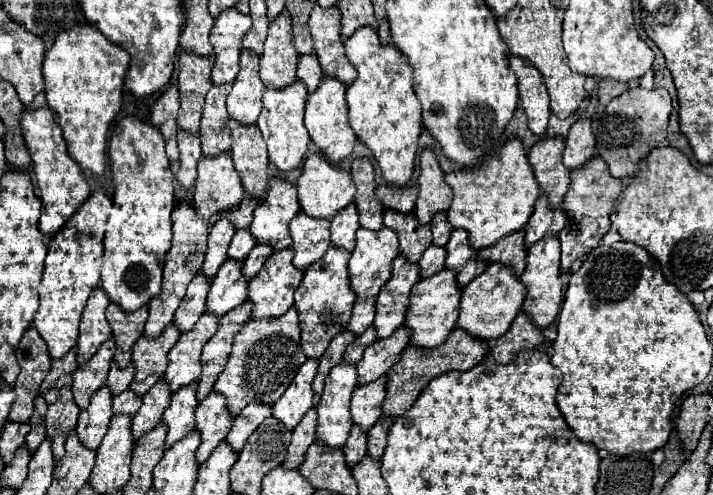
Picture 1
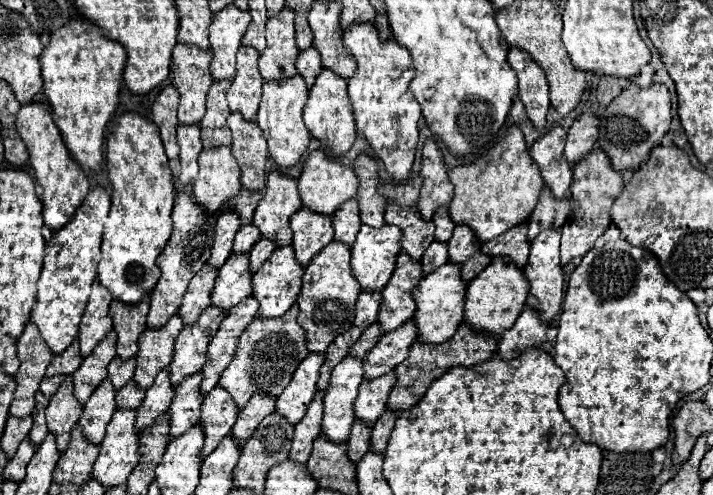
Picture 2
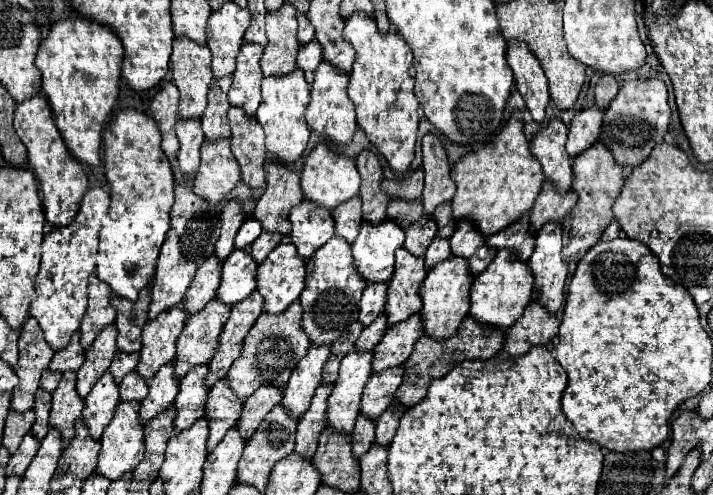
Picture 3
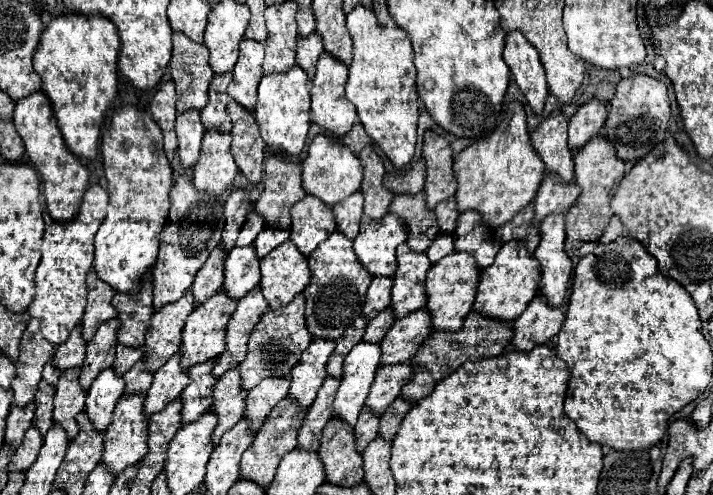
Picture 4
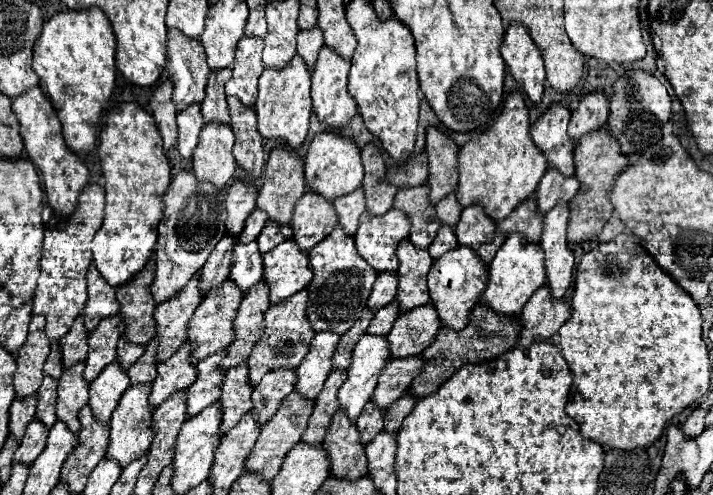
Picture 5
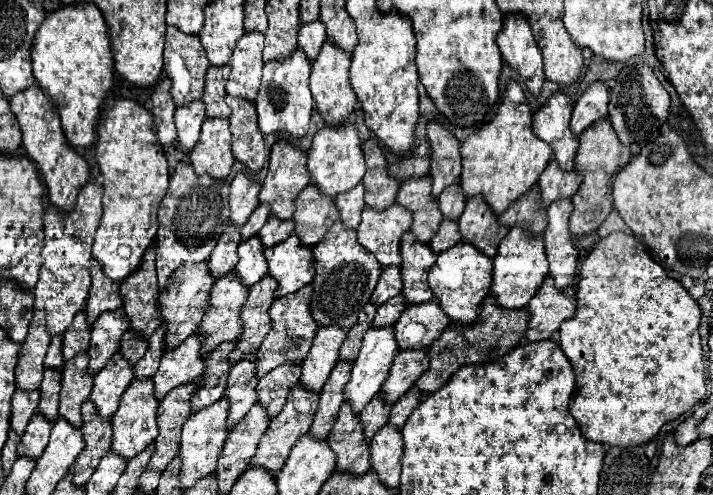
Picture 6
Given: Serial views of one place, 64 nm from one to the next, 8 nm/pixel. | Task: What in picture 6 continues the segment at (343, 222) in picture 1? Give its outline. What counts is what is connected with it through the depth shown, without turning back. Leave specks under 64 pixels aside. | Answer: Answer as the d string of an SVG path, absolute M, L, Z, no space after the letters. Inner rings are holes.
M362 182L356 184L346 194L336 196L336 206L340 210L340 220L346 228L356 228L360 224L360 214L364 210L364 186Z

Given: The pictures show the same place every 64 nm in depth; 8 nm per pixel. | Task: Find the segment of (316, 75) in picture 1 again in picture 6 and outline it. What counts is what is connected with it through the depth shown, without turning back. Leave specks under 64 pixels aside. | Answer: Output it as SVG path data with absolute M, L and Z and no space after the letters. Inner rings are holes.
M318 20L316 24L300 24L298 48L306 52L310 60L314 60L326 40L326 26Z

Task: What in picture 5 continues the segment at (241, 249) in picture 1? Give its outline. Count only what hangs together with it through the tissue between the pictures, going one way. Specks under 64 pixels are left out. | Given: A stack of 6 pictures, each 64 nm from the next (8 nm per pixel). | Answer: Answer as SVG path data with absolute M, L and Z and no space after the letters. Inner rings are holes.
M256 208L256 210L250 214L250 218L246 220L244 230L242 230L242 234L238 236L238 242L240 242L240 244L248 244L248 242L256 240L258 234L260 234L260 230L264 228L266 222L268 222L266 212L262 212L260 208Z

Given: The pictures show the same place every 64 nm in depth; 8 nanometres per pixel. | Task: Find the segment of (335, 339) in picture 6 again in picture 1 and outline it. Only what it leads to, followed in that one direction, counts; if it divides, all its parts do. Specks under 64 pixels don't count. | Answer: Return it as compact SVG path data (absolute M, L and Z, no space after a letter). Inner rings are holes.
M306 360L298 372L292 384L286 388L282 398L274 404L272 416L282 420L286 428L294 428L300 424L302 416L312 408L314 404L314 390L312 390L312 380L316 376L318 360Z

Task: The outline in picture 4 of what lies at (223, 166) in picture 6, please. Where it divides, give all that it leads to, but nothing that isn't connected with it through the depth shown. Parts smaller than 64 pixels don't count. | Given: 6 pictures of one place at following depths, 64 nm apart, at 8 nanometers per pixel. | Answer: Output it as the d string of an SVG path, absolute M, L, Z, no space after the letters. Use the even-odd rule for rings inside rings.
M206 130L202 138L200 158L194 164L194 186L196 190L206 190L212 196L224 194L224 190L234 182L238 166L230 154L232 136L228 132Z

